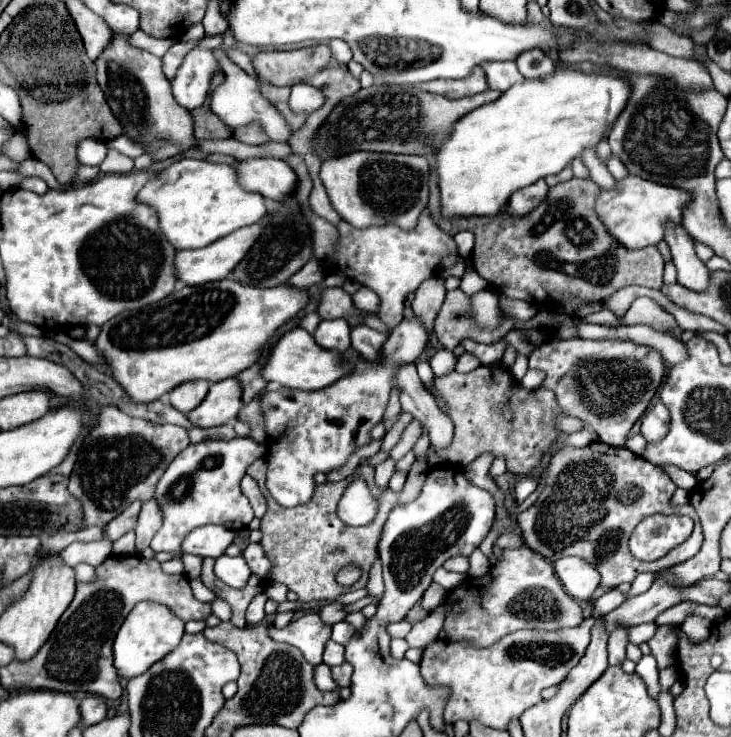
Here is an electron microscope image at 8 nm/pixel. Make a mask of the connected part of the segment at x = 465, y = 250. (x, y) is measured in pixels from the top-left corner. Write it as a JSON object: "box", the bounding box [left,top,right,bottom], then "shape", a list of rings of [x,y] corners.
{"box":[454,231,474,257],"shape":[[[462,231],[462,233],[456,233],[454,235],[454,241],[458,245],[460,257],[470,257],[472,247],[474,247],[474,235],[470,231]]]}

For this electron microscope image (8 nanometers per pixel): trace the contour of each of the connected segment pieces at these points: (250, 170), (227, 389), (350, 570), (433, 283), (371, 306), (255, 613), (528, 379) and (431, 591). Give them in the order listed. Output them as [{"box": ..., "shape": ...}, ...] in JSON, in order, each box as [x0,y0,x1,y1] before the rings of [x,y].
[{"box":[236,157,296,201],"shape":[[[260,157],[246,159],[236,165],[242,187],[248,191],[256,191],[266,199],[284,201],[296,189],[296,173],[282,159]]]},{"box":[186,377,242,427],"shape":[[[236,377],[212,383],[206,399],[186,417],[198,427],[216,427],[238,417],[242,407],[242,387]]]},{"box":[338,567,362,586],"shape":[[[344,567],[340,573],[338,573],[338,583],[340,585],[351,586],[352,583],[356,583],[356,579],[362,575],[361,571],[358,571],[356,567]]]},{"box":[412,275,446,331],"shape":[[[440,275],[426,279],[416,291],[416,299],[412,303],[412,309],[418,317],[422,317],[422,321],[426,325],[430,325],[430,331],[434,329],[434,319],[444,303],[444,295],[446,295],[444,277],[440,277]]]},{"box":[352,287,380,313],"shape":[[[362,287],[358,293],[352,295],[352,299],[354,299],[354,305],[358,305],[358,309],[364,309],[368,313],[376,313],[380,307],[380,297],[368,287]]]},{"box":[246,593,268,625],"shape":[[[258,593],[252,599],[252,603],[246,609],[246,621],[248,621],[248,625],[256,625],[256,623],[260,623],[264,619],[264,603],[266,601],[268,601],[268,597],[264,593]]]},{"box":[520,369,545,390],"shape":[[[529,369],[525,376],[520,380],[520,385],[524,388],[532,390],[540,387],[544,378],[545,374],[543,372]]]},{"box":[420,583,446,611],"shape":[[[432,583],[432,585],[424,591],[424,595],[422,595],[422,599],[420,599],[420,607],[422,607],[424,611],[434,611],[438,605],[444,603],[444,597],[446,597],[444,587],[438,585],[438,583]]]}]

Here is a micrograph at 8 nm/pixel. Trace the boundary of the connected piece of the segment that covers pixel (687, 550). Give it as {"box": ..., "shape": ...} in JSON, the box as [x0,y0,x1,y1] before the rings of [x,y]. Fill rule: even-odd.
{"box":[518,441,702,587],"shape":[[[600,441],[586,447],[564,447],[552,457],[544,489],[538,501],[518,515],[518,525],[526,545],[532,551],[538,551],[550,561],[566,555],[578,555],[598,567],[598,573],[602,575],[600,585],[618,587],[620,583],[632,583],[640,573],[660,573],[666,567],[684,563],[700,551],[702,527],[698,515],[688,503],[672,505],[674,489],[676,485],[664,477],[660,467],[626,447],[614,448]],[[652,513],[688,515],[694,519],[694,533],[666,557],[646,563],[630,553],[628,539],[634,525]]]}

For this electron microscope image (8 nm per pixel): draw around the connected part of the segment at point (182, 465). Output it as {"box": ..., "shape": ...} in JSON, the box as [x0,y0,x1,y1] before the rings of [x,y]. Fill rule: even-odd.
{"box":[150,437,268,555],"shape":[[[234,437],[230,441],[206,439],[178,453],[156,485],[154,499],[162,511],[162,527],[150,543],[152,551],[182,555],[184,537],[192,529],[207,524],[224,525],[232,531],[246,529],[254,519],[254,511],[240,491],[240,481],[246,475],[246,469],[260,459],[266,449],[268,445],[256,443],[254,439]]]}

